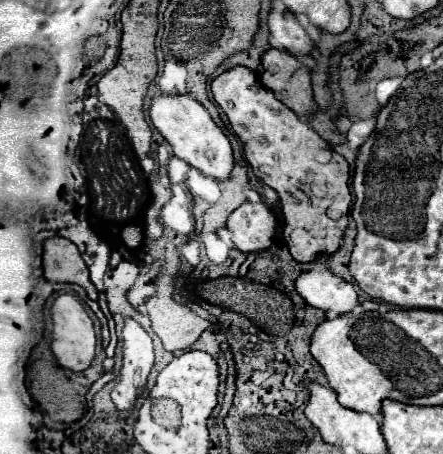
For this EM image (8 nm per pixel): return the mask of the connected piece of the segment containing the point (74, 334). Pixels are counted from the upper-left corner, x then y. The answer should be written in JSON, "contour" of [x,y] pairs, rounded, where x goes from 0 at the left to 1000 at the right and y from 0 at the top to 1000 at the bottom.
{"contour":[[[138,648],[124,656],[124,665],[115,674],[115,709],[120,709],[120,718],[111,727],[111,744],[115,744],[111,762],[115,762],[115,775],[124,780],[129,797],[165,819],[192,815],[214,784],[214,753],[219,753],[210,709],[205,709],[201,692],[192,687],[192,678],[160,648]]]}

